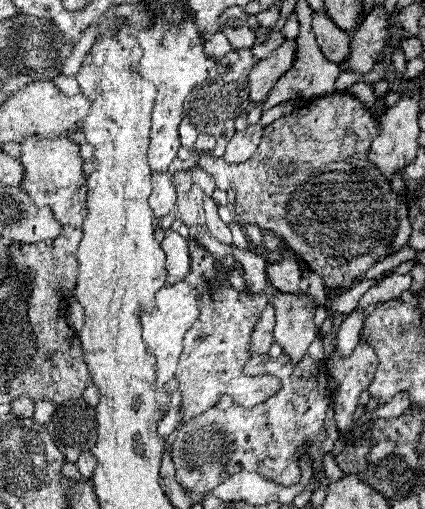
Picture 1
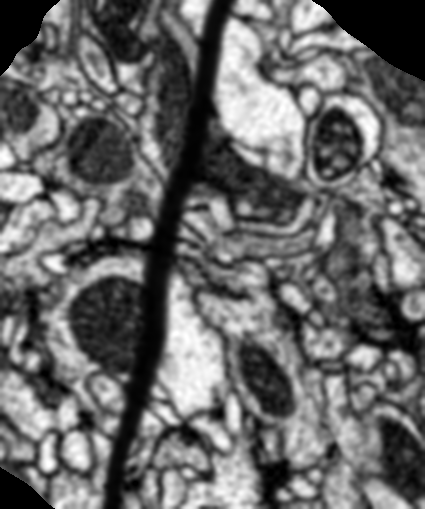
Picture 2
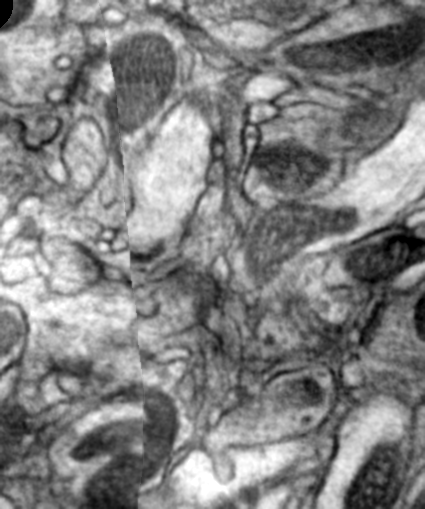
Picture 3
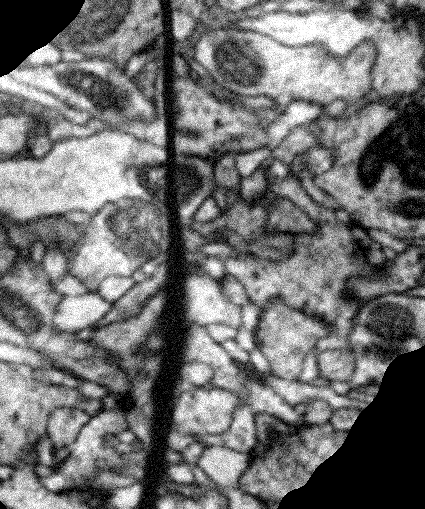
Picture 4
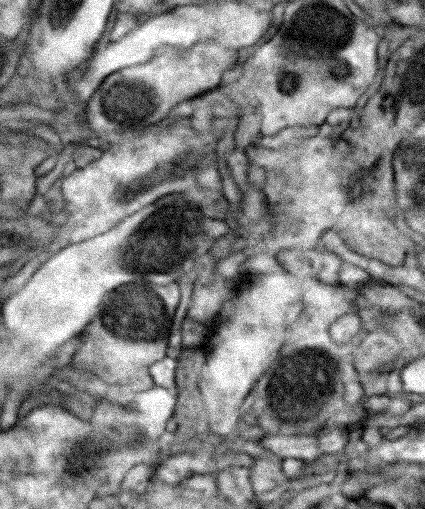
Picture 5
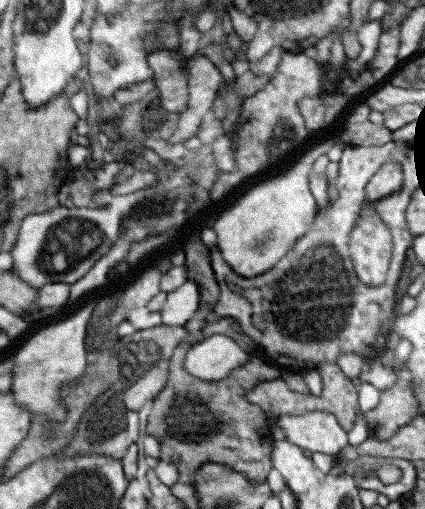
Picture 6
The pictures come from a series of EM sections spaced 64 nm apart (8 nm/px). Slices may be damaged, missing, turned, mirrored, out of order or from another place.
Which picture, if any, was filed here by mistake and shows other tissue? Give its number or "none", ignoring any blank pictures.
1

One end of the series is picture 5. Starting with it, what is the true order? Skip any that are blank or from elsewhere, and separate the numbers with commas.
5, 4, 3, 6, 2

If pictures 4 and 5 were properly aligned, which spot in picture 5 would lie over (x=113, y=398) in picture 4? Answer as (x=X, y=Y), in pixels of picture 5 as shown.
(x=250, y=443)

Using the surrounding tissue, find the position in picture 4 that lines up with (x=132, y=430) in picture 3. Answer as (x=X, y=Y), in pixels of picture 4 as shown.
(x=378, y=197)

